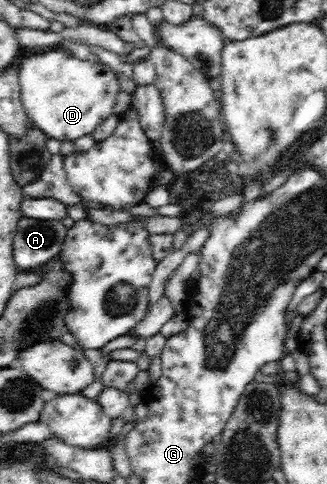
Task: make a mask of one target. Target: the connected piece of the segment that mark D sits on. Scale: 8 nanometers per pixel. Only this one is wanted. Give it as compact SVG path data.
M63 50L25 54L18 66L21 96L26 116L48 138L77 140L92 132L113 115L117 94L121 92L115 72L95 58L80 60Z

